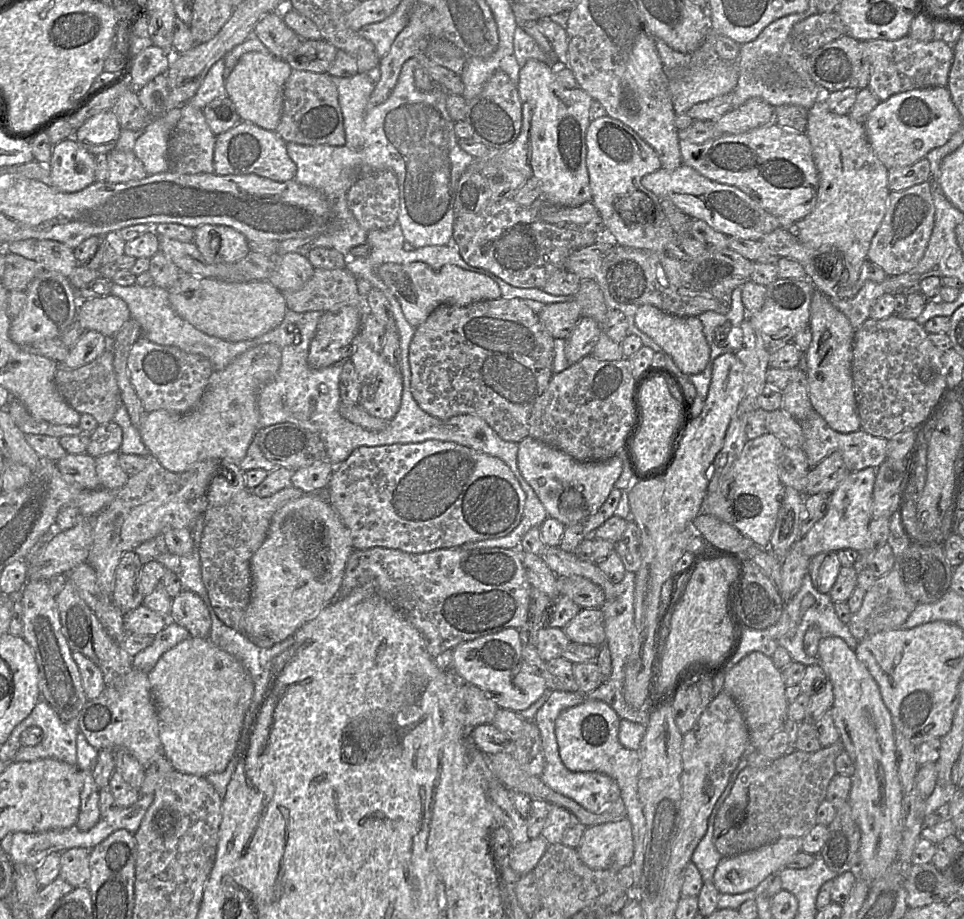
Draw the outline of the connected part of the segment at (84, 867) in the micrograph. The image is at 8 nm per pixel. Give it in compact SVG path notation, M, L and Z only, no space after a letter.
M72 848L61 852L60 876L73 889L86 886L90 878L89 855L91 849Z

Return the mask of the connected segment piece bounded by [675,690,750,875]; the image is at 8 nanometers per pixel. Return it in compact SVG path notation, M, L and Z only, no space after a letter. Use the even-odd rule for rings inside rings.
M724 690L715 696L693 728L683 735L680 776L682 821L675 849L678 851L675 872L684 872L685 875L693 852L707 831L709 816L749 743L749 731L743 712Z

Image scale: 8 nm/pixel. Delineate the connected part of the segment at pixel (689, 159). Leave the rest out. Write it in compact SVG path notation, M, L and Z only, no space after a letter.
M772 122L744 133L726 134L703 143L682 140L680 152L682 164L692 167L712 181L735 186L755 199L767 212L777 218L779 229L790 232L796 222L807 216L813 208L818 187L818 171L810 140L805 133Z

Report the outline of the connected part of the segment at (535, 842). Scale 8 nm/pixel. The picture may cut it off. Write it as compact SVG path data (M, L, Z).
M543 837L532 838L513 846L508 854L510 868L517 875L527 874L537 865L547 846L548 843Z

